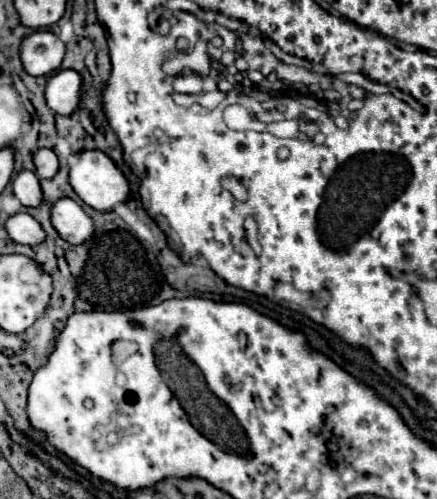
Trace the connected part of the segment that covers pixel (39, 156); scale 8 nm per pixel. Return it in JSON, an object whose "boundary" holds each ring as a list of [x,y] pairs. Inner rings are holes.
{"boundary":[[[37,149],[33,153],[33,163],[35,163],[35,175],[41,179],[53,177],[59,167],[57,155],[51,149]]]}

